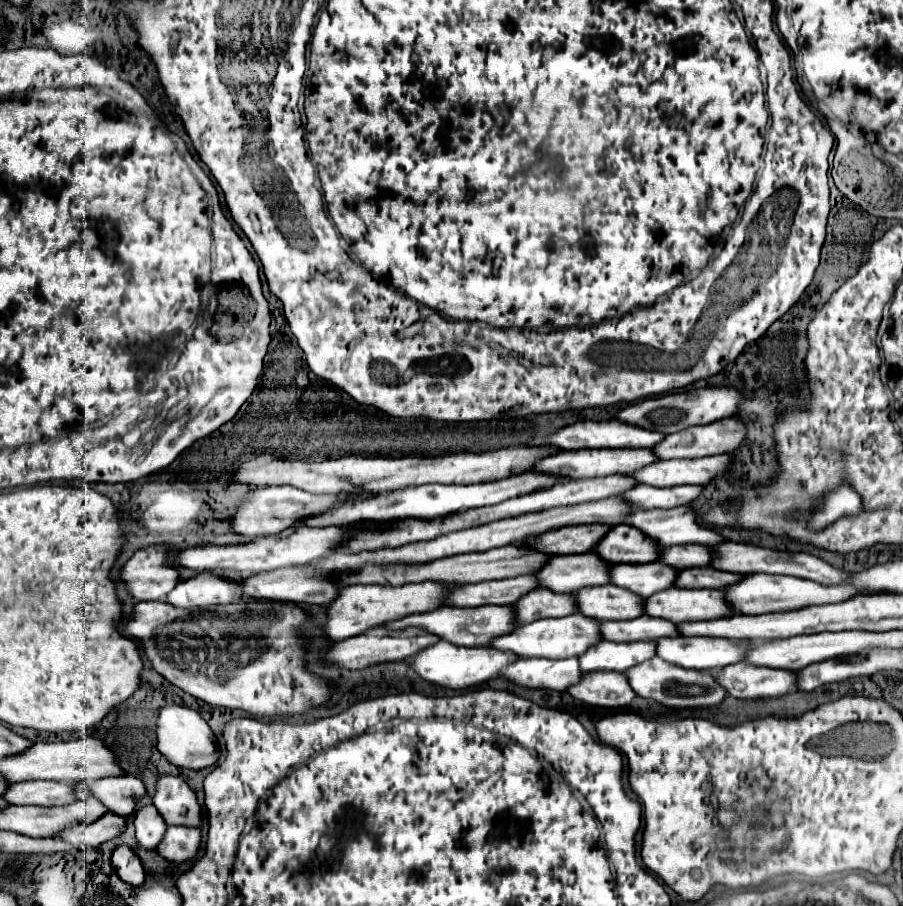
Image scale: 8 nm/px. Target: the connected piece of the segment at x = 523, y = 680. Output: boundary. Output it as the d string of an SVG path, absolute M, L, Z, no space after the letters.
M576 657L572 659L518 659L508 665L502 673L514 685L530 689L554 689L566 691L570 685L578 683L584 677Z

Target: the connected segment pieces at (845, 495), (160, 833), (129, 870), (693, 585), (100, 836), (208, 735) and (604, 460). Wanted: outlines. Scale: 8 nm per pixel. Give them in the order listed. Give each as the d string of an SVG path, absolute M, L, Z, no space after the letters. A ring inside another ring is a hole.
M844 485L826 497L822 509L812 511L808 525L812 529L824 529L824 525L830 525L832 521L836 521L844 515L856 515L860 511L862 511L860 495L856 495L856 491L852 491L850 487Z
M146 805L146 807L138 809L138 813L134 815L134 825L136 825L138 843L152 851L158 849L158 845L166 833L166 823L160 817L160 813L156 811L156 807Z
M116 847L112 853L112 865L122 881L126 881L132 887L142 887L146 881L146 871L142 867L140 857L130 847Z
M690 567L682 569L676 579L676 587L686 589L724 589L734 583L740 583L744 575L728 573L714 567Z
M108 813L104 817L100 817L96 823L84 827L72 827L72 831L64 831L64 835L60 835L64 841L70 843L84 843L88 847L100 847L102 843L122 835L126 831L126 817Z
M180 705L162 707L158 715L158 723L156 723L156 737L158 737L158 751L170 763L178 767L206 769L206 767L212 767L220 757L218 739L208 727L206 719L198 711L188 709L188 707L180 707Z
M574 449L574 451L560 451L544 461L540 461L534 471L546 471L568 479L584 479L584 477L602 477L614 473L632 473L646 465L660 461L652 449Z

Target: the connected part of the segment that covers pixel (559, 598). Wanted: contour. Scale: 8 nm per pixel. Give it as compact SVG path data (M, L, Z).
M536 589L514 603L518 623L532 623L546 617L566 617L578 611L578 603L572 593L554 593L548 589Z

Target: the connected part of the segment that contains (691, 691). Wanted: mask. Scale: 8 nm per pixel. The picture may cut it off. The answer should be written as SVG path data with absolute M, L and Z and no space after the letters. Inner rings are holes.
M660 657L650 659L648 663L642 663L640 667L632 667L632 671L626 671L626 677L630 681L630 687L636 691L636 695L654 699L662 703L664 707L710 707L720 705L726 699L726 689L716 681L716 677L710 671L696 671L696 669L684 669L680 665L672 665Z

